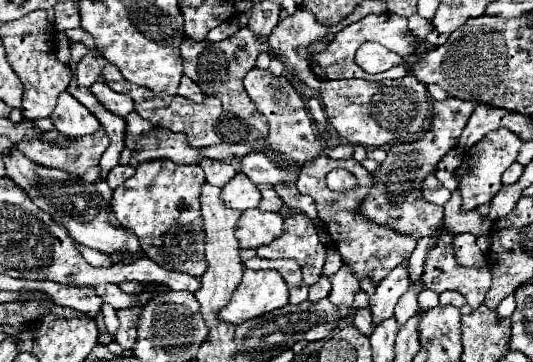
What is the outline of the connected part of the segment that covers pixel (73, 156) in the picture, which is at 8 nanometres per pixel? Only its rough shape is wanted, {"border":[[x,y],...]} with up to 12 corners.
{"border":[[104,128],[70,146],[40,138],[16,148],[34,164],[82,176],[108,148]]}

